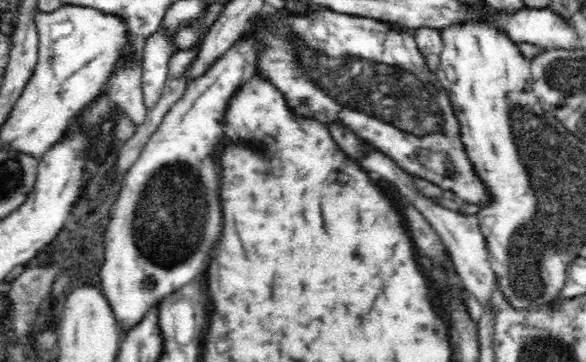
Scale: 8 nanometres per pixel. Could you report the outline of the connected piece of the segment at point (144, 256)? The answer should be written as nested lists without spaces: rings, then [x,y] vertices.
[[[253,33],[242,35],[224,55],[207,65],[204,73],[188,82],[184,95],[166,113],[160,127],[151,135],[138,159],[128,169],[122,193],[114,205],[112,221],[106,233],[106,263],[100,271],[102,289],[114,315],[132,329],[158,300],[192,283],[198,275],[204,277],[212,245],[222,233],[222,211],[218,199],[216,149],[225,141],[220,128],[229,97],[237,87],[254,77],[255,61],[263,48],[263,41]]]

